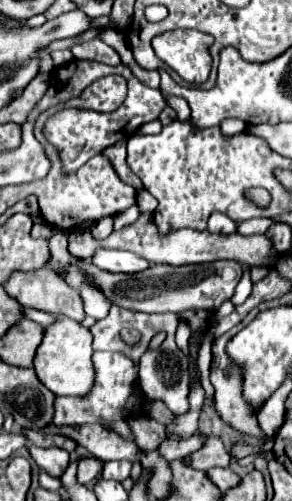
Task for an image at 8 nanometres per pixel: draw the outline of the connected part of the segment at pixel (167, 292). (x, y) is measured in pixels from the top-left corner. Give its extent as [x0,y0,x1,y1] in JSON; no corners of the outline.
[50,231,244,313]

